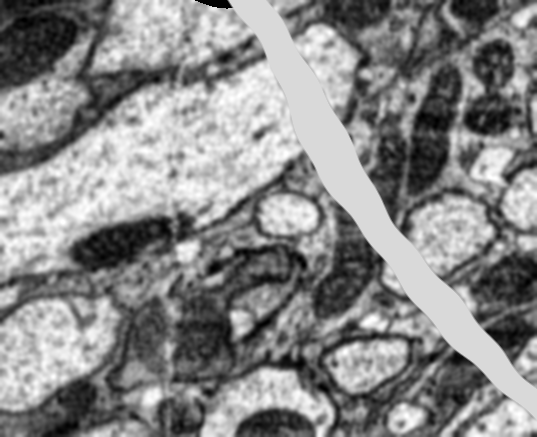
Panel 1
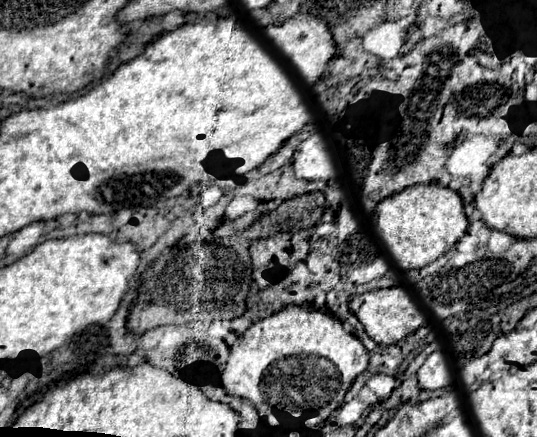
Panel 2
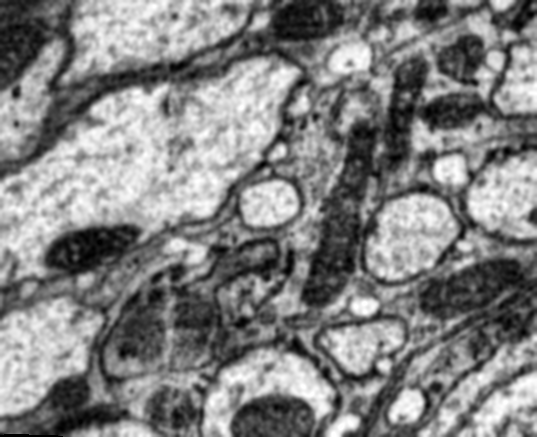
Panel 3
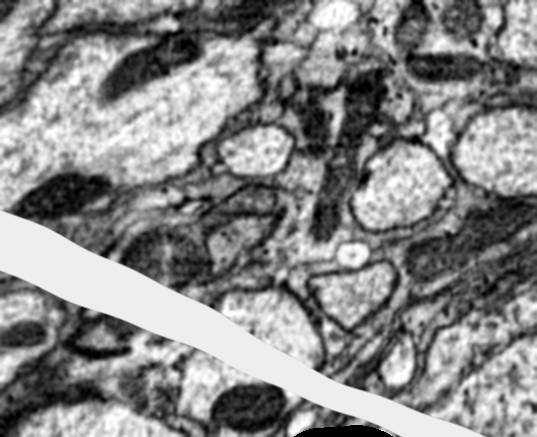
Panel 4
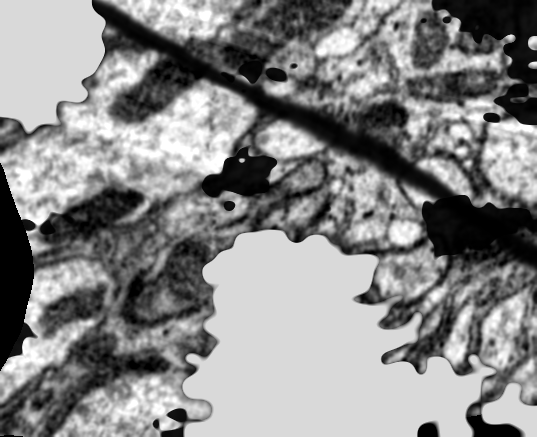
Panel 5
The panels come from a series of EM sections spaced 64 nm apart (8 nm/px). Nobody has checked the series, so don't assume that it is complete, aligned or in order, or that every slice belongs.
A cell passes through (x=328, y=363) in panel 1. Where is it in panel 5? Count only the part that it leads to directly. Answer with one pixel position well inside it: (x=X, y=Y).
(x=403, y=276)

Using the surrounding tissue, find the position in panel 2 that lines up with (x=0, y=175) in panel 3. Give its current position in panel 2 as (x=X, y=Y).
(x=41, y=110)

